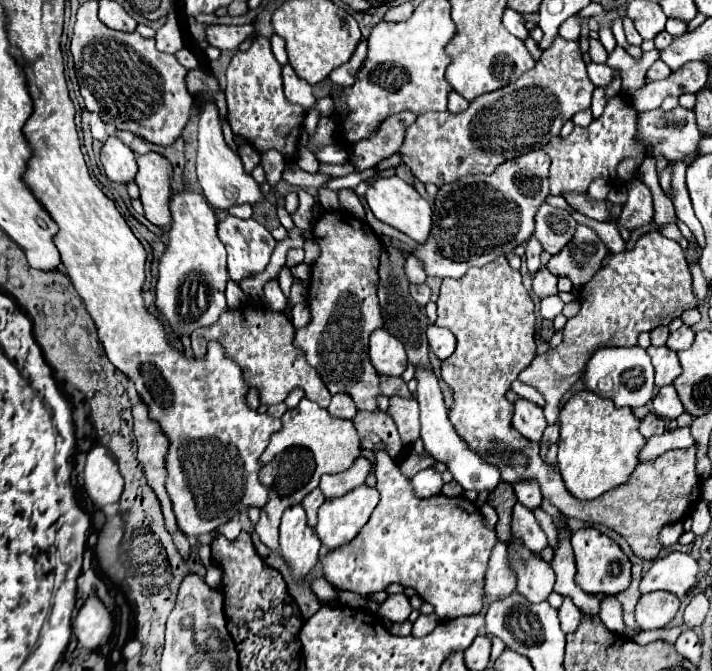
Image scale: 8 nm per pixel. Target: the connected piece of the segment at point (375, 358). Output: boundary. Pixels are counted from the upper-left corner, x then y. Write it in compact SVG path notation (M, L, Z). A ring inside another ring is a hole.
M384 328L372 332L370 336L370 362L378 374L402 376L408 366L406 350L400 340L396 340Z

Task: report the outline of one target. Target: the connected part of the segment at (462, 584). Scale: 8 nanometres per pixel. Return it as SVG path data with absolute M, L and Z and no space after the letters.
M378 450L374 454L378 478L376 490L380 492L380 504L376 506L376 512L372 512L368 524L360 530L360 536L352 540L352 544L334 548L322 558L324 578L336 590L356 592L364 598L370 598L374 592L382 592L390 584L398 582L406 588L414 588L424 602L430 602L440 620L450 620L464 614L478 614L484 606L484 574L488 568L488 558L496 544L494 530L484 524L478 506L474 502L468 502L464 496L448 498L444 494L436 494L430 498L418 498L414 494L412 482L400 472L388 452Z

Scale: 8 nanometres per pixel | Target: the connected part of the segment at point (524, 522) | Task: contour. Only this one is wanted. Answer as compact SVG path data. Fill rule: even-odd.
M516 502L512 508L512 524L510 526L512 526L512 534L520 536L520 540L524 540L524 546L528 546L528 550L540 552L548 546L546 534L538 526L532 510L528 510L520 502Z

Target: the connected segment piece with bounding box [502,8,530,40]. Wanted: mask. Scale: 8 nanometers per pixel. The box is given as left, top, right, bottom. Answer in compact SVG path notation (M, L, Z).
M506 8L506 10L504 10L502 22L504 22L504 26L508 28L508 32L512 32L516 38L524 40L524 38L530 36L530 32L524 28L524 18L522 18L522 14L516 14L512 8Z

